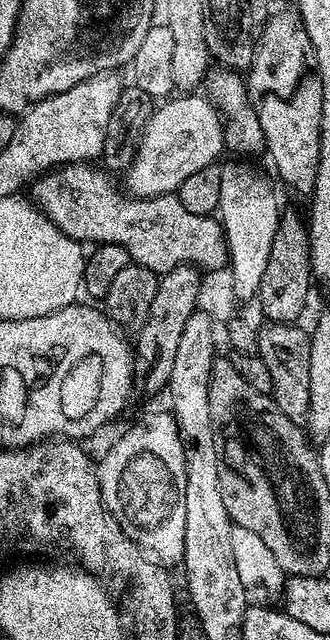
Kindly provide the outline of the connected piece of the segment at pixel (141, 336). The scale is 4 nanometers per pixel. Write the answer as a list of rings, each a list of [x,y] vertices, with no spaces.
[[[180,265],[171,271],[160,274],[157,278],[157,291],[155,300],[151,303],[149,317],[141,324],[140,329],[136,330],[137,345],[135,341],[135,356],[133,358],[133,376],[140,379],[139,385],[149,393],[157,393],[166,388],[171,375],[171,367],[175,364],[175,347],[179,347],[179,338],[183,336],[183,327],[187,319],[198,308],[197,300],[199,299],[200,285],[203,278],[202,270],[196,265]]]

